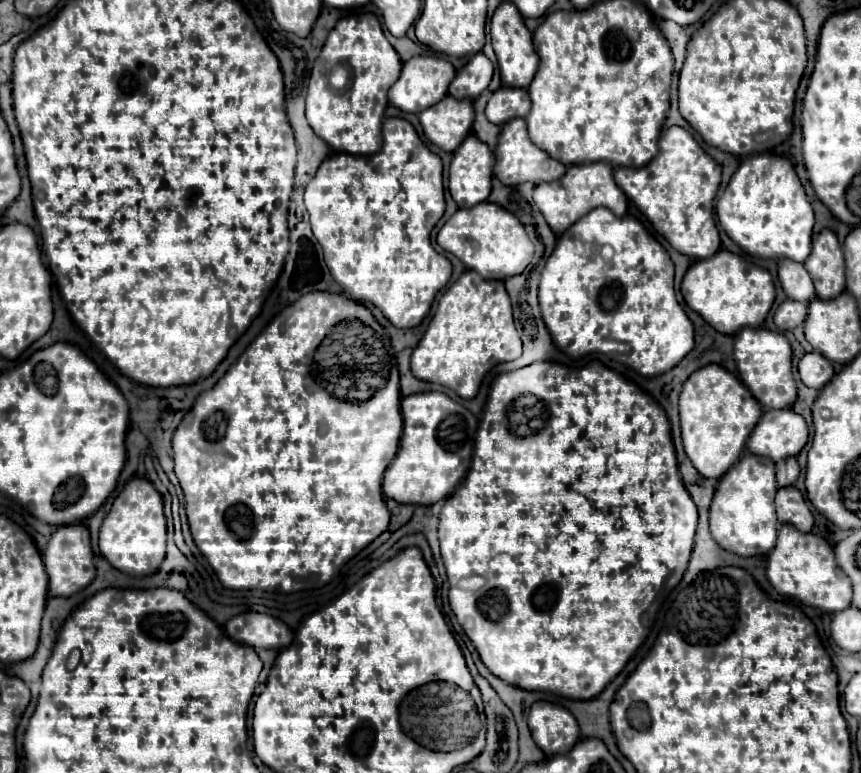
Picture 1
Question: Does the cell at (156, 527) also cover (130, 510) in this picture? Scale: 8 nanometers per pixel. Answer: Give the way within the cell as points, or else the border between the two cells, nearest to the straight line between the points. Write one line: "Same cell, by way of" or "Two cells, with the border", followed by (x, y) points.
Same cell, by way of (141, 522)

